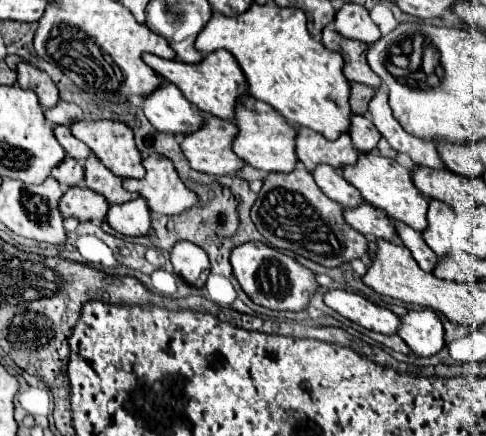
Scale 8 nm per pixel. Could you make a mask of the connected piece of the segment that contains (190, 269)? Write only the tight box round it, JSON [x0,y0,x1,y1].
[171,242,209,288]

